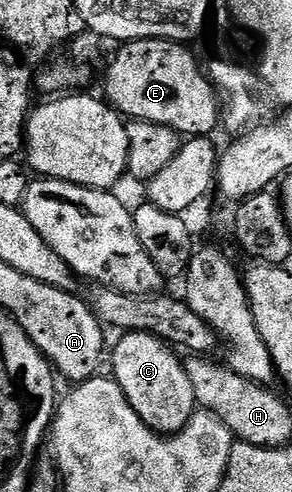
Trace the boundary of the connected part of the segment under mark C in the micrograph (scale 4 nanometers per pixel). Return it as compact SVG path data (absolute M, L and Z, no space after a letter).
M127 332L122 335L123 338L115 346L115 355L110 355L109 366L113 371L115 383L121 388L121 392L125 392L125 396L129 400L129 404L137 412L137 416L141 416L141 420L145 420L145 424L149 429L155 430L161 435L175 434L181 428L185 428L185 424L197 413L197 403L193 396L193 384L187 375L187 367L181 361L180 355L163 339L155 337L154 334L141 334L138 332Z

